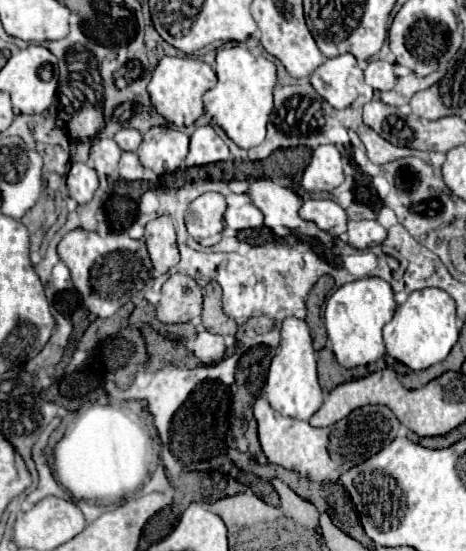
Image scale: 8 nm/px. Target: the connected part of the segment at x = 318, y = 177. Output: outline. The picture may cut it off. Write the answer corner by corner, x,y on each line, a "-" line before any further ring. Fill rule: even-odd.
332,144
314,148
300,186
306,192
332,192
336,186
344,182
340,158
340,152

